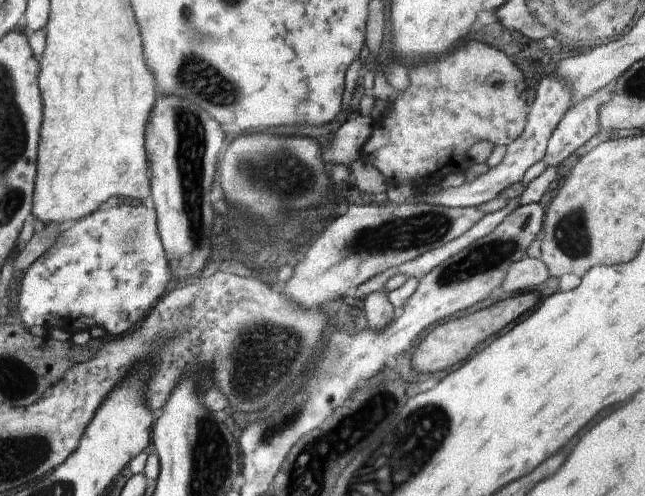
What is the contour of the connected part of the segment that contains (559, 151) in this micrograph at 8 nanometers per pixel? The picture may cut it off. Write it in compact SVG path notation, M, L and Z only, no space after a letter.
M611 84L594 92L590 98L584 98L571 106L563 114L558 126L554 129L542 162L548 166L558 166L580 146L588 142L599 132L598 109L600 104L608 102Z

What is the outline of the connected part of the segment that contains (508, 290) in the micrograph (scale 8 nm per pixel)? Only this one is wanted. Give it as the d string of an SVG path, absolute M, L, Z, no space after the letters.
M524 256L522 260L510 264L504 282L500 287L502 296L516 296L522 292L530 292L548 280L550 274L548 267L541 261Z

